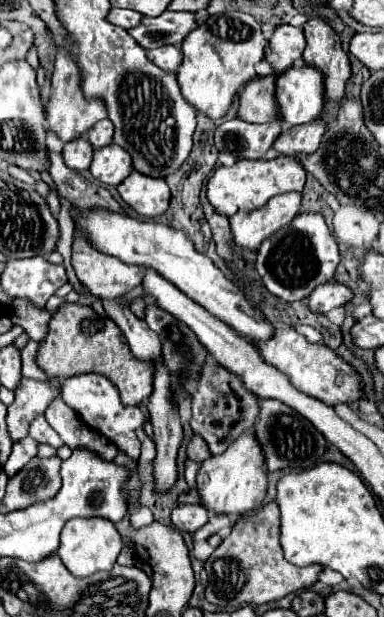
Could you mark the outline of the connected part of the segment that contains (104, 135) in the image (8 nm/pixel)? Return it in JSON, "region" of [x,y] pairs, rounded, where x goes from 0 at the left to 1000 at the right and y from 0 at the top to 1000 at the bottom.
{"region":[[[263,193],[253,196],[237,209],[232,209],[232,229],[247,241],[263,241],[273,235],[284,235],[294,229],[294,199],[284,193]]]}

